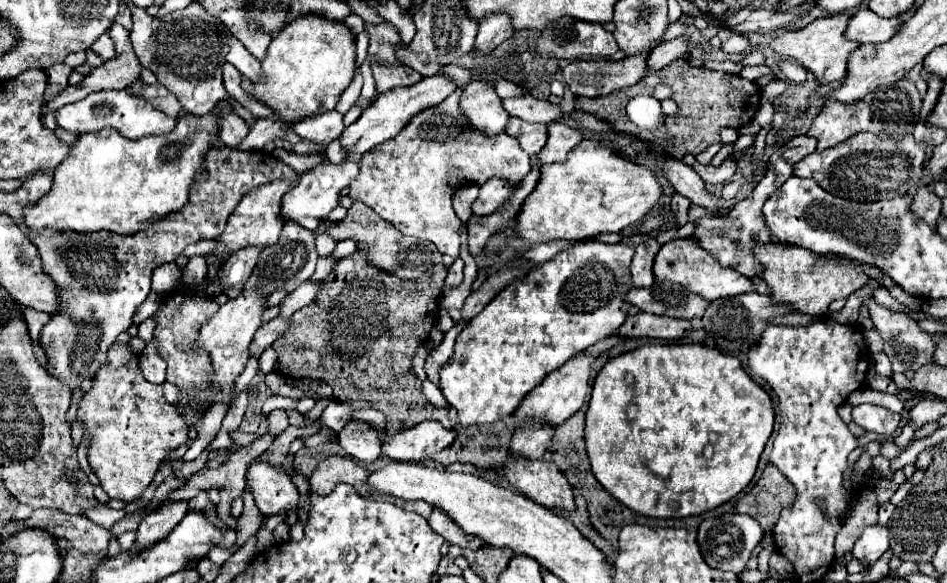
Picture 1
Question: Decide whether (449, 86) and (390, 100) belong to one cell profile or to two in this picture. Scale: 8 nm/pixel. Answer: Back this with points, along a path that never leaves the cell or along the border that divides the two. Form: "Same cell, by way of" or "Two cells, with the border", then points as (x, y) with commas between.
Same cell, by way of (406, 112)

